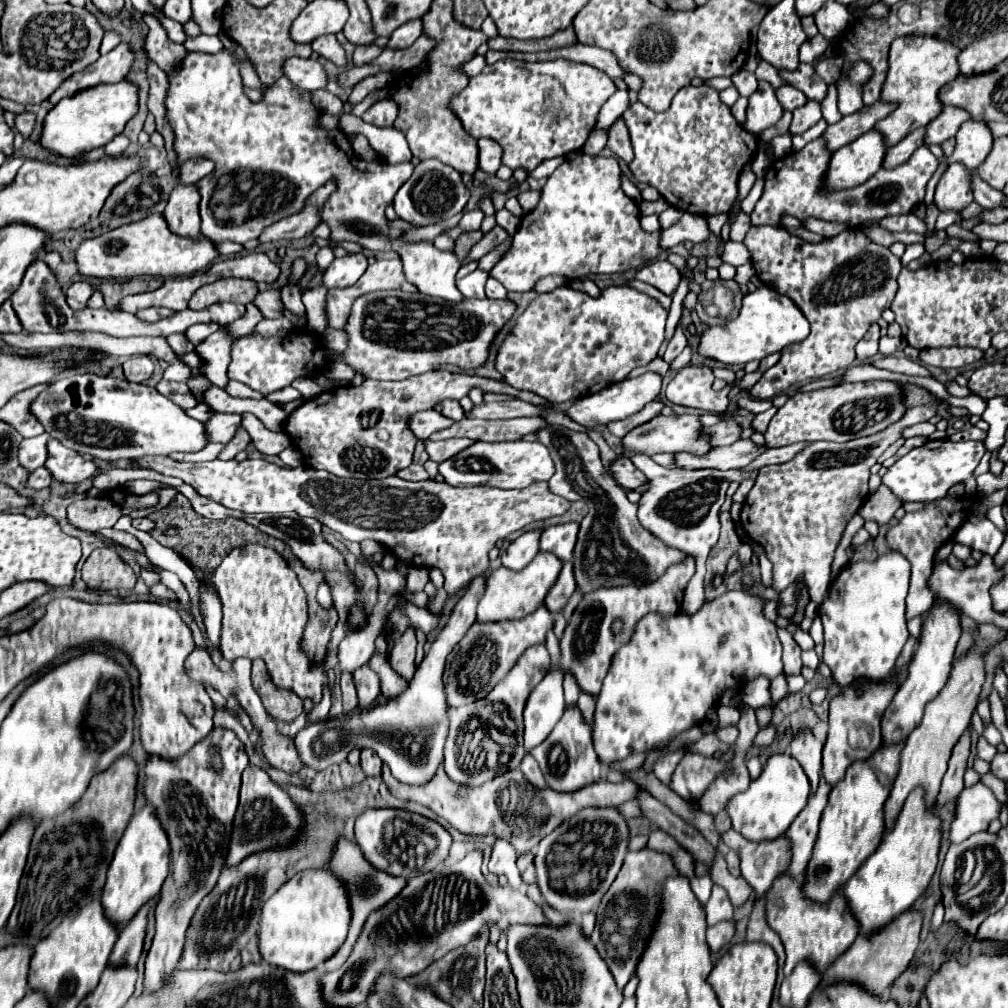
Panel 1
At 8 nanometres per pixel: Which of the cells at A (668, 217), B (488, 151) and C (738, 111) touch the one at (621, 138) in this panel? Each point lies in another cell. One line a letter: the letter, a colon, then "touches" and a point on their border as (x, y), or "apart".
A: apart
B: apart
C: apart

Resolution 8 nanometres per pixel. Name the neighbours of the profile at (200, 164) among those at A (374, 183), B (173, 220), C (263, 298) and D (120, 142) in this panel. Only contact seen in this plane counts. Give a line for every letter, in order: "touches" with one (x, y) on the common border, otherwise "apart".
A: touches (199, 157)
B: touches (186, 184)
C: apart
D: apart

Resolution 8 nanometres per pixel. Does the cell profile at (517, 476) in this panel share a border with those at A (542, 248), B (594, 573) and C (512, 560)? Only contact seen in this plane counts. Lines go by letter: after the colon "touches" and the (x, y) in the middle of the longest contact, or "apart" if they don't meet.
A: apart
B: touches (550, 457)
C: apart

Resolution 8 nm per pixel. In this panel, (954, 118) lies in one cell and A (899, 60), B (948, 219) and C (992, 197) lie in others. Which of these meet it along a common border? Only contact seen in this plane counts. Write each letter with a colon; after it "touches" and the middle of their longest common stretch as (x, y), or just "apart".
A: touches (935, 118)
B: apart
C: apart

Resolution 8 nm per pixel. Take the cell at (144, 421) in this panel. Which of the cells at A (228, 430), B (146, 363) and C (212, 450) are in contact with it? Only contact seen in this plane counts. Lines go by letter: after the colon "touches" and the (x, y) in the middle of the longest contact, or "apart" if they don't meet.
A: touches (205, 433)
B: touches (130, 381)
C: touches (189, 451)

